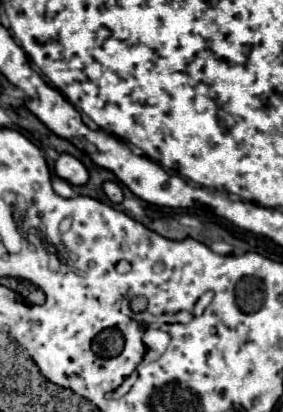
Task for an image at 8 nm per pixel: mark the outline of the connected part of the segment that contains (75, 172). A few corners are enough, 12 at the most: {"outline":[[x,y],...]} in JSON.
{"outline":[[59,155],[55,173],[71,185],[85,185],[89,173],[73,155]]}

